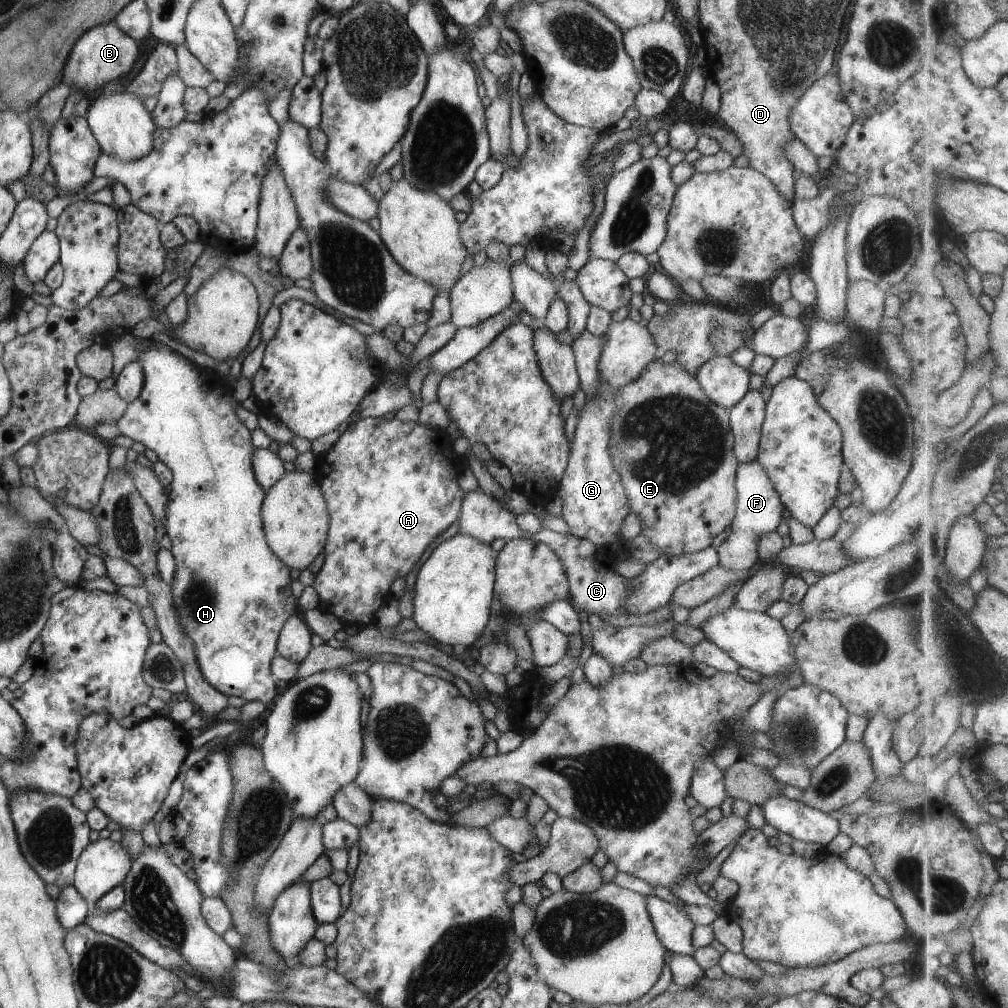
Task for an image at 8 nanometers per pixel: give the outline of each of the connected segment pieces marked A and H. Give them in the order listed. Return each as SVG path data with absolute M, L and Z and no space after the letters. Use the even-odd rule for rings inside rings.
M367 417L358 419L340 434L340 437L326 452L316 457L316 468L314 478L319 483L323 493L329 522L328 531L324 540L324 560L312 582L312 587L318 594L318 608L325 613L331 613L336 616L343 626L362 628L369 623L375 622L374 614L387 603L391 598L390 586L396 578L405 578L419 558L425 552L425 549L441 534L456 518L460 509L463 491L457 485L457 478L461 471L461 463L458 456L451 449L452 440L443 429L434 429L423 426L417 421L400 422L397 419L388 420L381 417Z
M151 338L143 340L151 340L151 342L150 345L138 352L135 360L141 365L142 375L144 376L140 393L135 400L127 403L125 412L114 423L117 425L121 435L128 436L135 442L141 442L143 446L153 450L158 460L167 464L171 468L171 472L173 472L173 480L169 484L171 490L169 490L169 494L166 494L166 506L164 508L166 514L164 529L171 541L170 551L175 565L173 580L169 585L173 606L178 614L178 620L184 633L193 641L197 664L203 678L217 692L225 696L239 696L245 701L259 701L270 707L277 697L275 691L276 680L270 671L270 660L275 655L276 640L283 623L295 612L296 598L291 595L291 589L289 589L291 577L289 577L288 566L285 566L273 554L273 551L267 546L264 532L261 530L260 508L264 490L255 480L252 469L252 450L254 447L251 445L251 432L235 415L237 402L232 399L230 387L227 385L225 378L207 372L191 362L187 357L183 357L171 350L164 343L153 341Z

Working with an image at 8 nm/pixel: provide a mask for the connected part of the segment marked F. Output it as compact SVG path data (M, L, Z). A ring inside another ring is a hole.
M756 459L738 463L734 478L736 507L731 530L726 540L716 550L718 564L724 569L746 571L758 560L757 539L766 532L775 531L785 516L785 508L775 492L765 469Z

